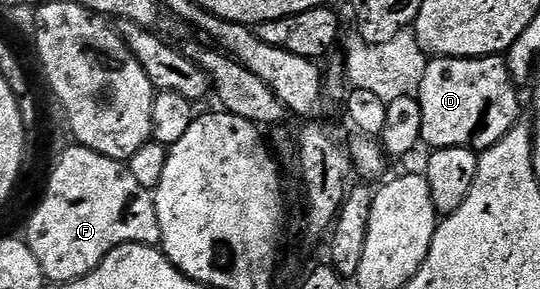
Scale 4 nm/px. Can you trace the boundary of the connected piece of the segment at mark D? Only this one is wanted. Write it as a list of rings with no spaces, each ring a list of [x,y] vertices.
[[[502,55],[498,56],[470,56],[469,58],[453,58],[452,56],[436,56],[428,59],[428,68],[425,70],[425,78],[421,81],[418,90],[419,105],[421,106],[421,134],[423,135],[422,143],[428,144],[428,149],[437,148],[469,148],[476,153],[482,154],[487,149],[493,147],[497,142],[501,142],[501,138],[505,138],[505,134],[509,134],[509,130],[520,123],[519,116],[519,92],[515,79],[509,74],[507,69],[507,61]]]

